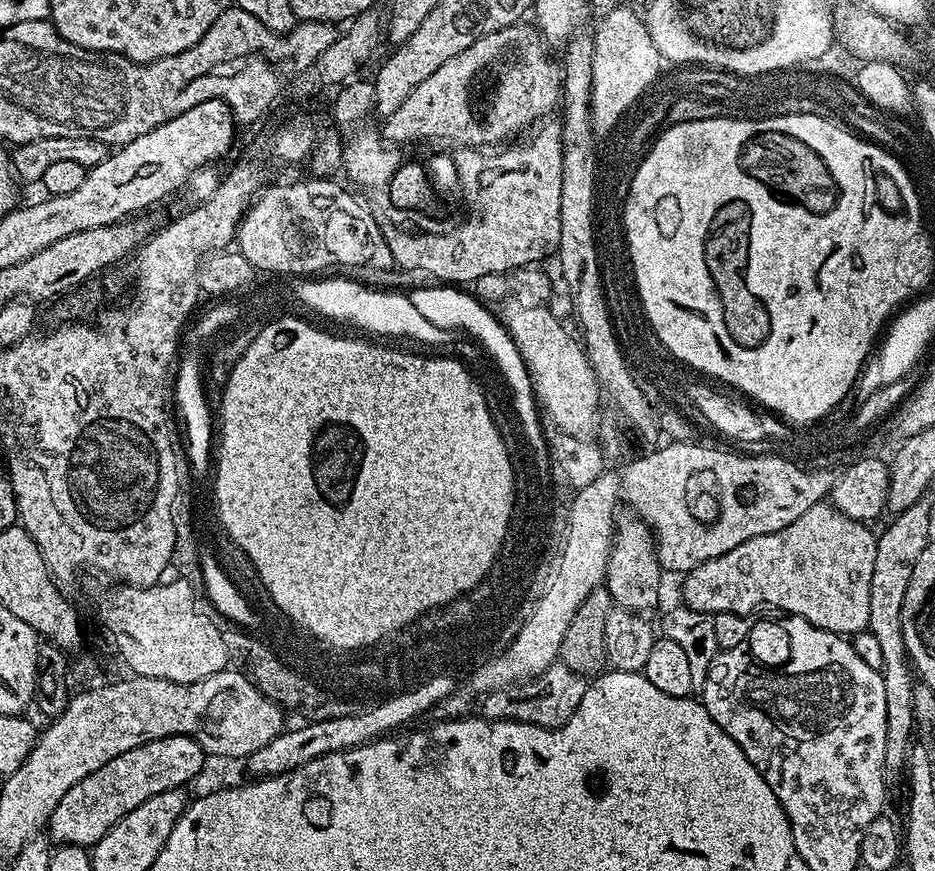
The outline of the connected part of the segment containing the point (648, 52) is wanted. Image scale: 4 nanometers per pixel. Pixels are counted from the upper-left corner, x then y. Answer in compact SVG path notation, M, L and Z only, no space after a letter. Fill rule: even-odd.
M632 8L610 9L594 31L592 45L592 127L597 133L608 134L655 81L661 79L662 57L644 25L643 15Z

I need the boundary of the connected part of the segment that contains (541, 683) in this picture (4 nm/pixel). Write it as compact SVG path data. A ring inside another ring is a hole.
M557 662L531 680L522 680L518 684L508 684L504 688L483 693L479 697L478 712L486 720L517 720L539 728L561 728L574 714L574 710L578 710L578 702L582 702L582 694L586 694L588 685L589 681L585 677L574 674L574 670Z

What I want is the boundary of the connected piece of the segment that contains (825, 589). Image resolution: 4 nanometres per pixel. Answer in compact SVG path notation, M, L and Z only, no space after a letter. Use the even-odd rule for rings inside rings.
M831 503L810 506L810 510L790 522L790 526L774 534L750 538L742 542L742 546L734 546L734 550L688 571L683 577L683 603L701 614L733 612L748 616L755 608L777 608L777 613L801 616L822 630L851 638L865 631L870 622L870 578L874 578L877 533L868 528L871 527L867 523L842 514Z

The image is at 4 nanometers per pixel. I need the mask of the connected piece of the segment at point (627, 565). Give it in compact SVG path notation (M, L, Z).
M627 515L615 517L612 549L608 555L608 570L604 574L604 584L615 607L648 614L660 600L660 559L656 556L656 542L652 530L639 516Z

